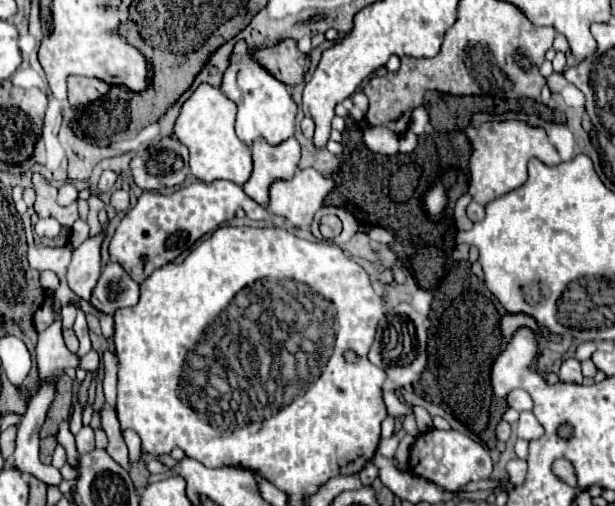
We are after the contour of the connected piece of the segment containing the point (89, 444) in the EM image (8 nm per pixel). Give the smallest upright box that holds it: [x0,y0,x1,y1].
[75,425,95,455]

